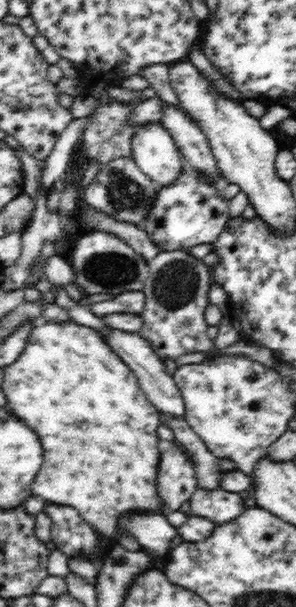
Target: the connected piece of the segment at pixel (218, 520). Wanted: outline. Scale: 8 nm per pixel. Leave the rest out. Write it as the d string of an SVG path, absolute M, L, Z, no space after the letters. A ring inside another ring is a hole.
M197 488L191 495L190 515L204 517L212 524L223 525L237 519L246 510L246 500L233 493L221 489L207 490Z

